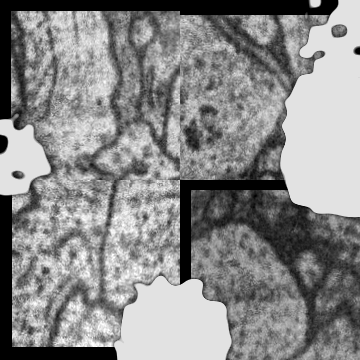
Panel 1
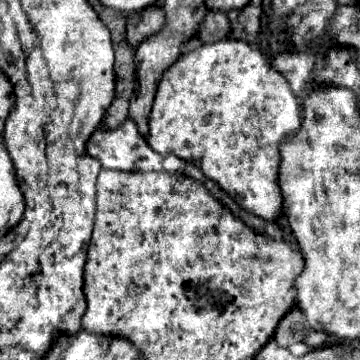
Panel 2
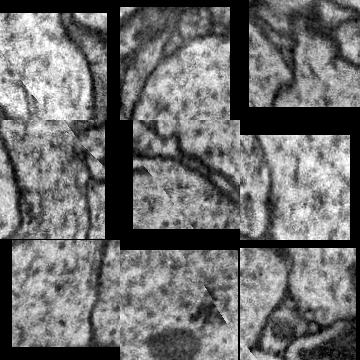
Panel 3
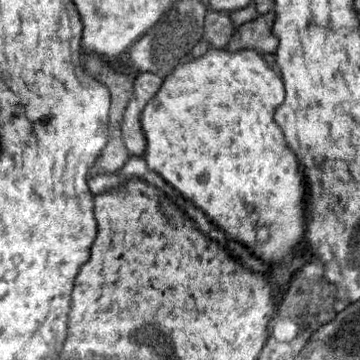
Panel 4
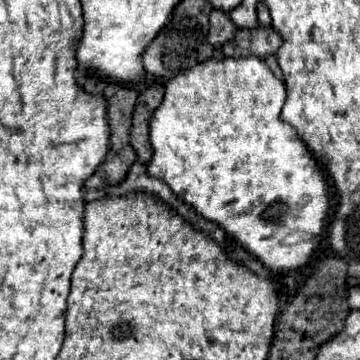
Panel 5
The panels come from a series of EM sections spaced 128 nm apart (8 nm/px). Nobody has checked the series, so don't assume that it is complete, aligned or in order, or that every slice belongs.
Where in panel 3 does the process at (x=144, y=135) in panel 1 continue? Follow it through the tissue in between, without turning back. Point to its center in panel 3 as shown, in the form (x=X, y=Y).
(x=99, y=145)

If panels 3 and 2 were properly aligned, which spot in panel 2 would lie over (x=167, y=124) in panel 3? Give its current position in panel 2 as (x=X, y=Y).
(x=162, y=142)

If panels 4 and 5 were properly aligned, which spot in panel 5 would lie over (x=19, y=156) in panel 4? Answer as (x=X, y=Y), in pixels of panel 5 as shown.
(x=4, y=155)

